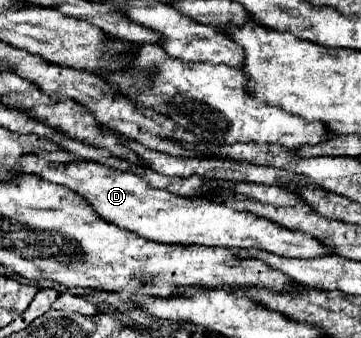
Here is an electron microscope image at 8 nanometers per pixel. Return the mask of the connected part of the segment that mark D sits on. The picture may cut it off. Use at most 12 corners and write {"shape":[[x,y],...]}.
{"shape":[[101,163],[25,173],[61,183],[149,241],[315,259],[309,233],[151,187]]}

